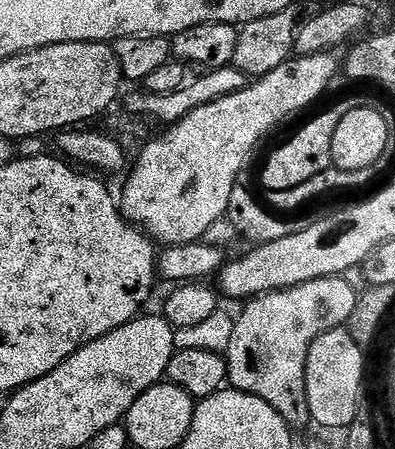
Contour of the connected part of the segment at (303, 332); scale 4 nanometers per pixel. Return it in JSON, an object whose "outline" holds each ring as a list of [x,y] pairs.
{"outline":[[[344,276],[323,278],[308,282],[305,286],[296,286],[293,290],[264,294],[261,298],[251,299],[245,305],[248,307],[241,312],[240,319],[235,319],[226,361],[233,371],[240,370],[238,388],[266,400],[293,428],[312,422],[312,413],[306,400],[306,356],[310,352],[310,344],[314,344],[314,340],[318,340],[318,336],[322,336],[327,330],[337,329],[341,324],[347,323],[355,310],[358,290],[348,280]]]}

